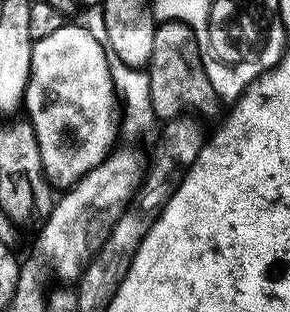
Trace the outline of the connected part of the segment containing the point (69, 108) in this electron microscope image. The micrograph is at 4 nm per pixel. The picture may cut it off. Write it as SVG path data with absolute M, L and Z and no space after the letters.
M64 25L57 33L49 33L49 37L34 40L31 45L26 118L37 133L43 174L55 189L74 187L95 166L101 165L117 143L117 88L111 80L108 52L96 35L83 27Z

